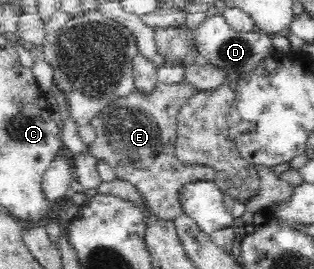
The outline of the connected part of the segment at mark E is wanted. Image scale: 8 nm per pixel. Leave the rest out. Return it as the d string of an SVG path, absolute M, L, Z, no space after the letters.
M186 80L177 84L165 84L157 81L151 90L144 92L144 90L134 89L125 96L117 97L89 121L90 127L96 133L96 139L88 145L89 152L97 160L106 161L119 179L134 185L143 194L147 206L158 218L170 222L183 213L178 195L187 184L196 181L214 182L215 179L215 171L211 167L186 165L175 156L177 115L186 100L196 92L198 92L197 89Z

